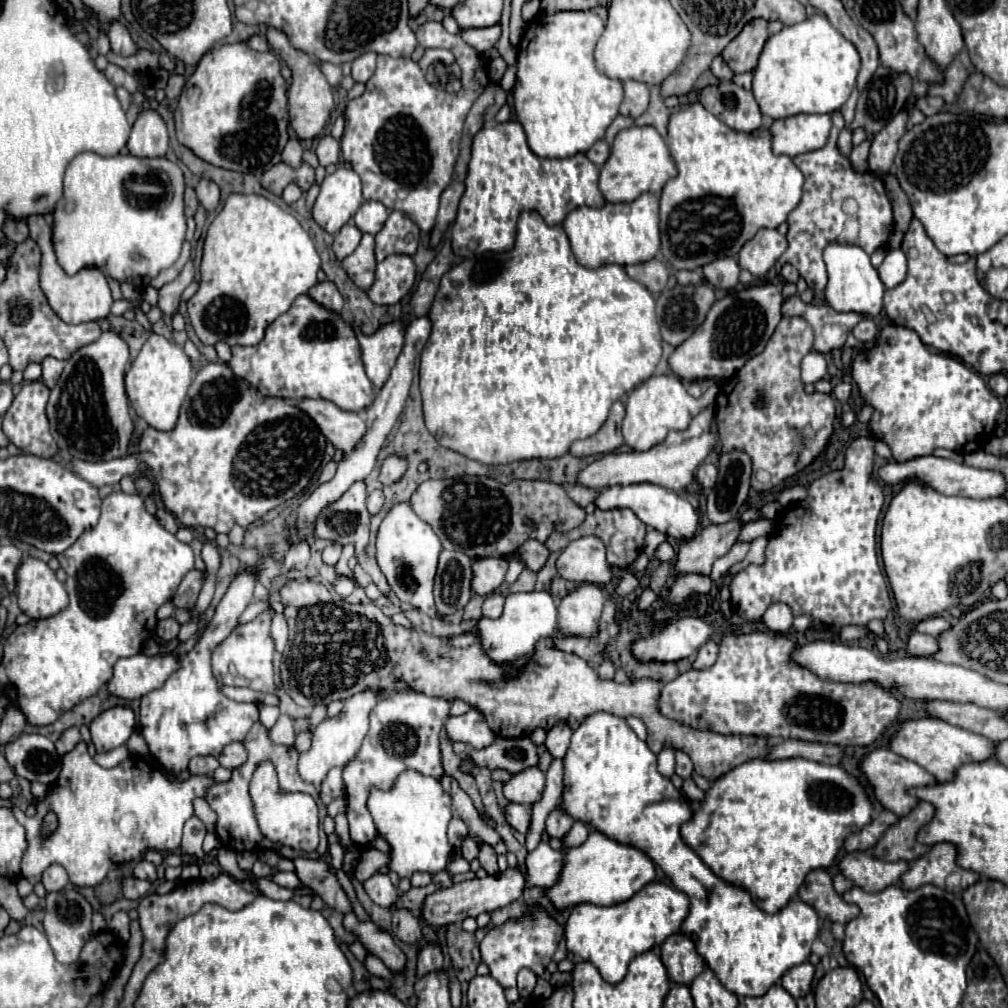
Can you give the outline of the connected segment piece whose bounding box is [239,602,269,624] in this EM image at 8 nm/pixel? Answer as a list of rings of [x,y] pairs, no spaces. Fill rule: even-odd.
[[[251,602],[249,606],[247,606],[247,610],[241,614],[241,618],[239,618],[239,624],[247,624],[247,622],[251,622],[259,612],[263,612],[265,608],[269,608],[269,604],[265,604],[265,602]]]

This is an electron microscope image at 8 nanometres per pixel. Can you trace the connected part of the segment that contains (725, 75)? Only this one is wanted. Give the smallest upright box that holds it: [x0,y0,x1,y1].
[711,56,733,80]

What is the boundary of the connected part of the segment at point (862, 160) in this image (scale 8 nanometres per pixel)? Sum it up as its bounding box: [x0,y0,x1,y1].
[851,138,871,170]

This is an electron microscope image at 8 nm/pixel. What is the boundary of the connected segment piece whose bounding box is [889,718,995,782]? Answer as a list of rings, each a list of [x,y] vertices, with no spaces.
[[[921,718],[921,720],[903,720],[895,732],[895,736],[889,742],[889,750],[895,752],[897,756],[911,760],[919,766],[923,766],[929,774],[933,774],[937,778],[937,782],[945,782],[951,780],[955,770],[965,764],[965,762],[981,762],[991,758],[991,746],[995,746],[993,742],[989,742],[987,738],[951,726],[943,720],[937,718]]]

